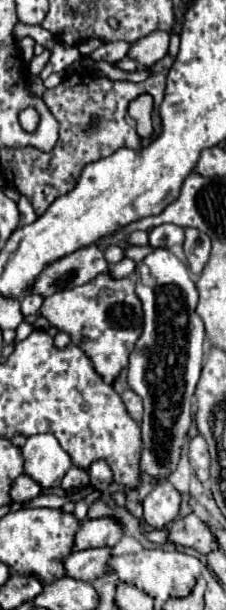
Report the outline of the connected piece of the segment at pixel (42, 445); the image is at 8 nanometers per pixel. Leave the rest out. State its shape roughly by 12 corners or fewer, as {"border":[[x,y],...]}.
{"border":[[51,433],[27,437],[25,475],[61,485],[71,457]]}

